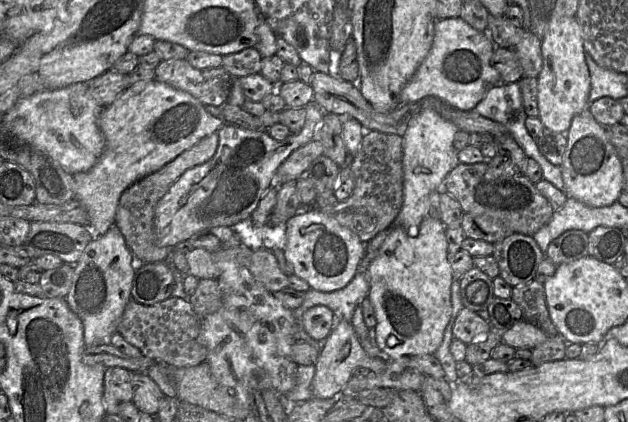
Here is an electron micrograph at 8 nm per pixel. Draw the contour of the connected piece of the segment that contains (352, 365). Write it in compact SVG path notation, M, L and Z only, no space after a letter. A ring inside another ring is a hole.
M336 322L321 346L315 364L316 373L312 382L313 397L327 399L341 394L357 368L367 368L375 374L382 374L387 368L387 358L385 356L383 358L372 358L366 354L351 322Z

